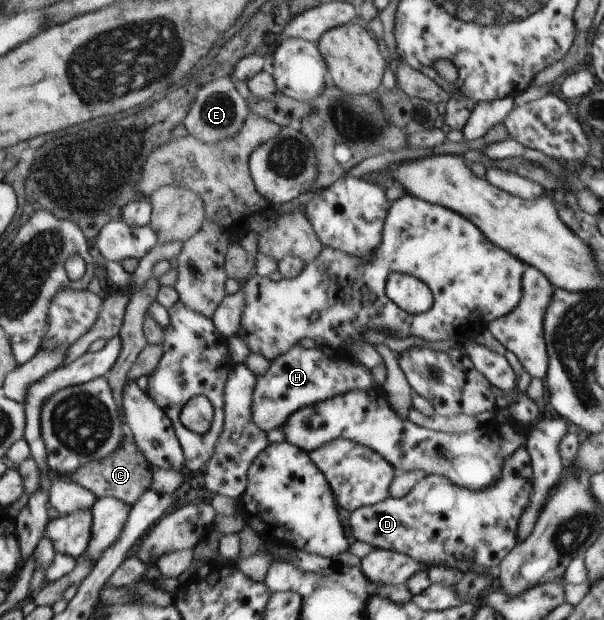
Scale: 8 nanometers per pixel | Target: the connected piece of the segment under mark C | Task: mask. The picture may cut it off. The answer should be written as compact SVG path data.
M126 433L119 443L119 447L107 457L94 463L82 465L68 479L73 480L78 486L90 491L98 497L112 497L129 506L150 488L153 468L145 461L143 454L135 447L134 440Z

